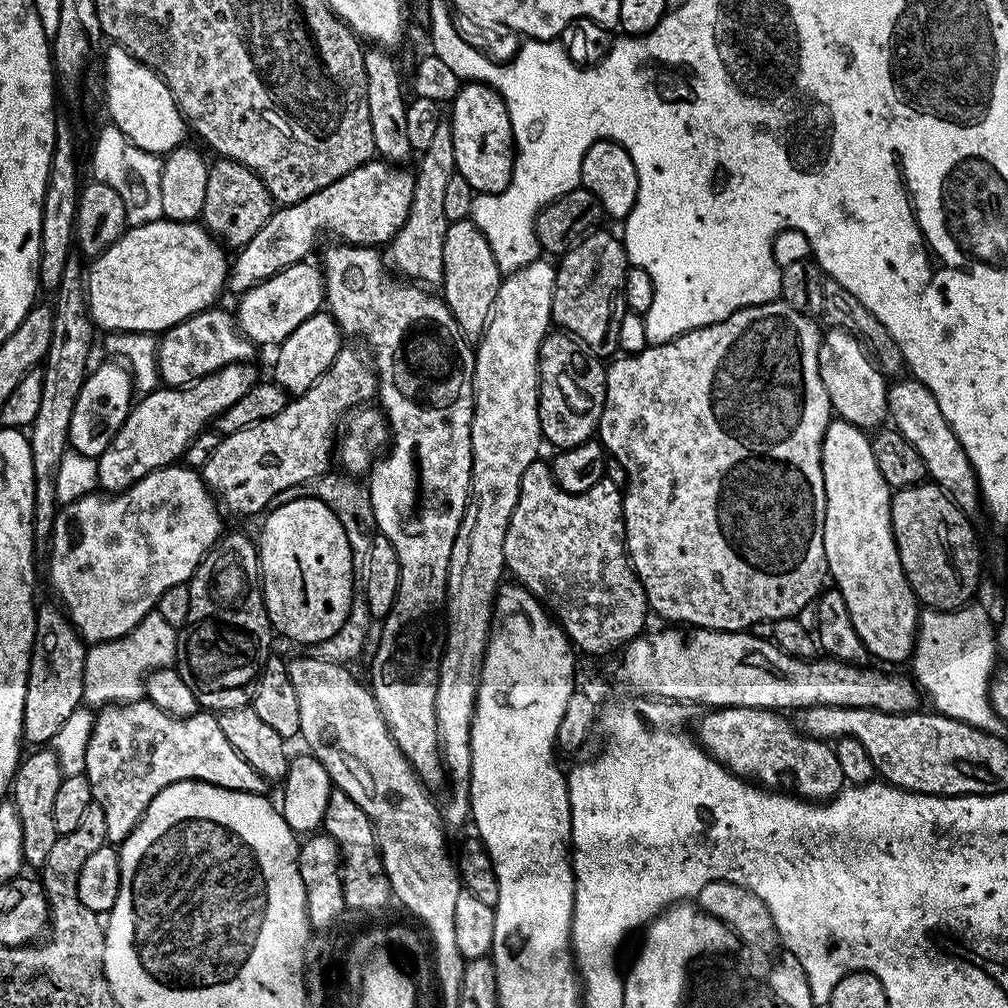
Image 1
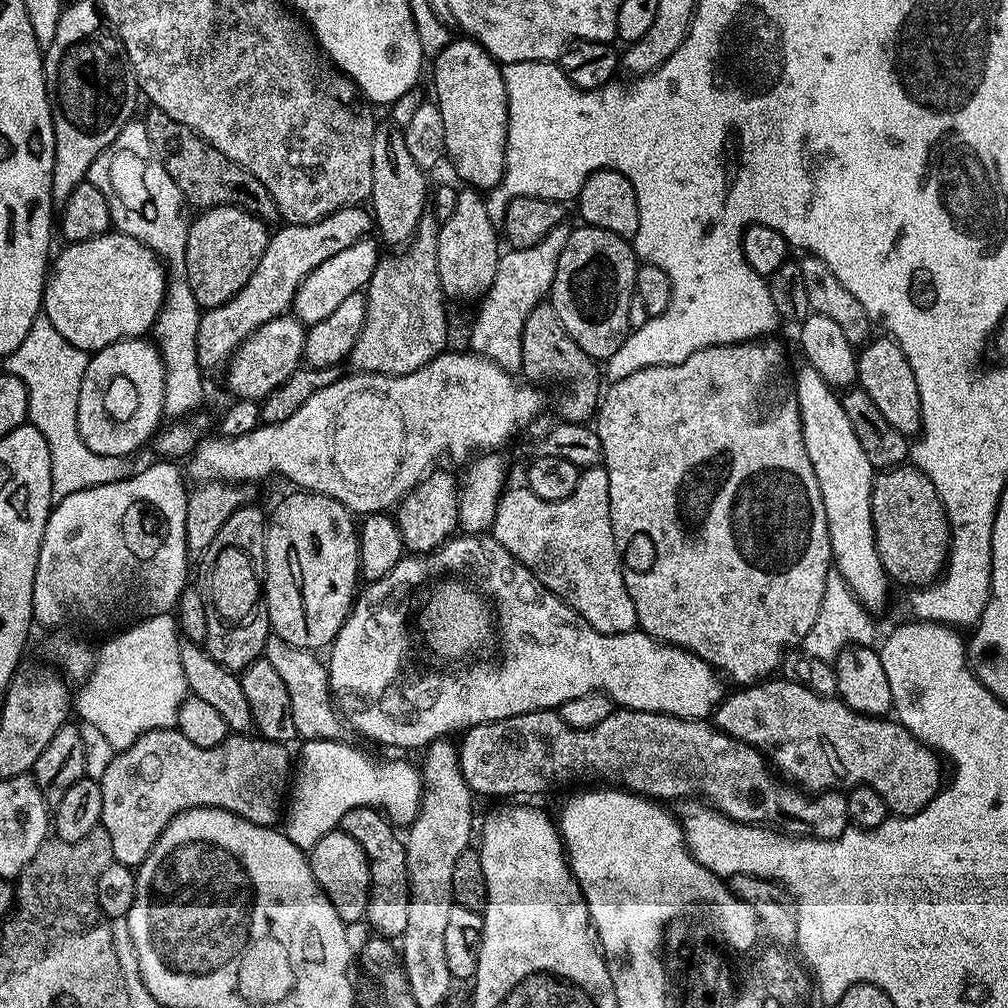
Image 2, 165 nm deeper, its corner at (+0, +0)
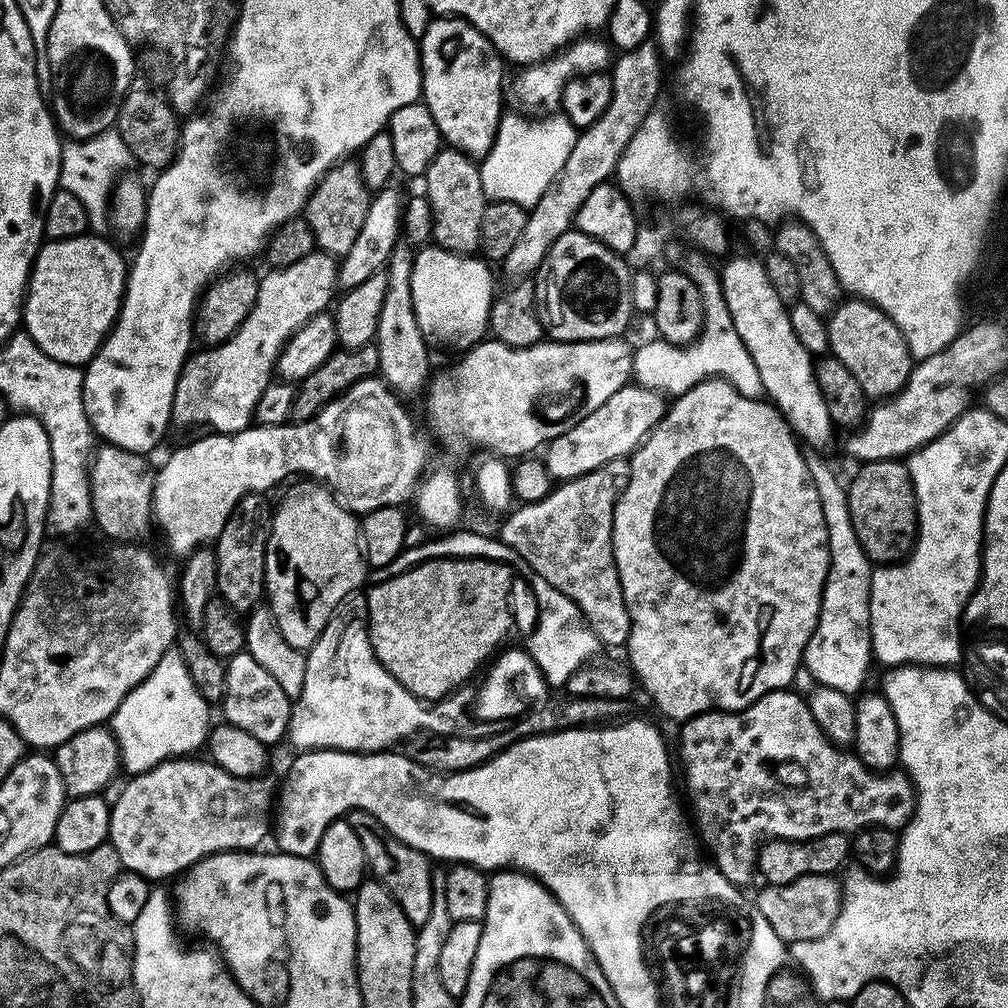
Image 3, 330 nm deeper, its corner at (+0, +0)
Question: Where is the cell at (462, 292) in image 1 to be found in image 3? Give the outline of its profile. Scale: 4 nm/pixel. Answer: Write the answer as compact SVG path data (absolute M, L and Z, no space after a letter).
M441 147L440 152L425 170L422 183L423 195L428 197L434 214L432 240L435 247L451 252L472 254L479 249L482 234L482 214L486 197L477 161L457 148Z

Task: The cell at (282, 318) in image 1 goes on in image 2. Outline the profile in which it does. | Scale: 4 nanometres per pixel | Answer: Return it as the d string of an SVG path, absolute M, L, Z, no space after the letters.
M365 238L354 242L354 246L346 246L342 254L334 254L334 258L326 258L322 266L318 266L303 280L298 286L295 298L292 299L291 307L291 311L301 324L311 326L322 322L322 318L334 314L334 309L344 299L350 298L350 294L361 291L367 285L382 255L381 249L376 249L377 241L373 240Z

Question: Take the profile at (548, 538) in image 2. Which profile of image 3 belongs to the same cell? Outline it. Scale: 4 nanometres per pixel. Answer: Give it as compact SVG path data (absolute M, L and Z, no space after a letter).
M611 467L595 468L573 480L565 480L559 486L553 487L549 496L533 504L521 503L513 507L504 517L504 525L499 525L498 536L506 546L510 546L531 568L554 590L566 594L579 606L600 639L601 645L612 648L627 645L630 634L630 614L626 610L626 602L622 594L622 586L618 578L618 570L612 553L612 515L618 495L618 480Z

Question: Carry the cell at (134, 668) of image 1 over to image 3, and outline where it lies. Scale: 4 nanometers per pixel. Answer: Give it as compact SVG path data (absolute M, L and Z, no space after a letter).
M173 646L162 654L158 666L114 710L110 727L112 737L118 742L120 766L129 777L142 774L163 760L188 758L205 747L213 727L210 702L198 694L194 678L182 658L179 647Z

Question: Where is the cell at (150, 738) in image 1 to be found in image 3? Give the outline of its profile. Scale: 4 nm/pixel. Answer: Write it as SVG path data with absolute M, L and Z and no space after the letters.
M177 758L174 760L163 760L158 766L154 766L150 770L146 770L142 774L131 777L125 783L122 794L118 794L118 802L114 802L110 807L110 830L108 831L108 840L114 846L114 850L118 850L118 858L120 859L121 869L133 872L139 876L143 876L149 882L155 880L164 880L167 876L171 878L179 877L188 871L203 858L203 856L212 856L216 852L242 852L245 850L256 850L261 847L260 844L264 839L269 839L270 829L274 824L274 784L260 776L251 776L248 780L241 776L230 774L226 770L222 770L217 764L212 763L211 759L196 760L200 758Z

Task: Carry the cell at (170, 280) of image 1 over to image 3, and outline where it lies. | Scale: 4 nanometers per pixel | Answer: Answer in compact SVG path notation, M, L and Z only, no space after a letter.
M85 234L41 243L36 261L32 264L32 275L28 277L22 309L23 331L34 338L34 342L43 352L50 354L50 358L63 364L87 365L120 316L124 288L128 285L128 269L126 256L124 260L123 254L110 241L103 240L100 234Z

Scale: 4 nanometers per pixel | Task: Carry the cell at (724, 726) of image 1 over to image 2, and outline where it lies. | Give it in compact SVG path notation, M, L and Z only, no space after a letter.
M617 707L606 719L598 722L598 726L590 726L590 730L578 730L574 726L566 726L559 711L536 708L532 712L507 716L500 721L474 725L460 737L458 751L462 778L466 778L466 786L477 797L536 796L554 787L559 780L568 780L579 772L597 772L600 776L609 776L612 779L609 781L619 782L627 791L657 802L669 802L678 796L691 797L692 788L700 787L699 795L730 819L740 824L779 826L785 833L795 837L833 840L850 826L847 798L843 791L825 790L812 795L792 786L783 788L777 773L757 748L726 735L707 719L684 720L680 716L667 716L665 712Z

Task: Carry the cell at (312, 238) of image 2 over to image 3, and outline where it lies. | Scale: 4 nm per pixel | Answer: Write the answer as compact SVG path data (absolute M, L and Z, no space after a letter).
M314 250L294 262L294 266L268 270L259 282L254 310L246 314L246 322L238 326L235 334L224 344L193 351L184 361L172 399L171 423L175 427L209 424L213 433L231 434L253 423L258 398L262 398L262 390L273 379L276 360L286 342L314 314L333 303L338 292L338 260L327 252Z

